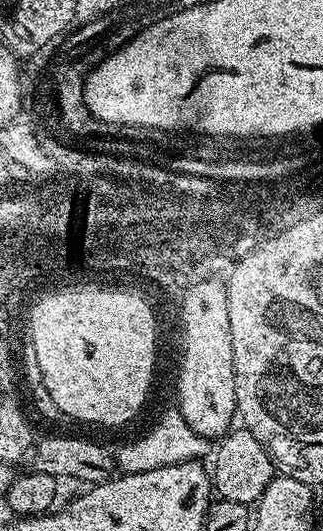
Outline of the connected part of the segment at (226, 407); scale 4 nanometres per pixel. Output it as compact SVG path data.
M217 285L199 286L195 294L187 299L187 314L181 323L183 330L183 359L179 362L179 379L175 382L175 390L179 393L177 409L179 414L202 438L218 440L232 429L237 418L235 401L235 373L233 372L233 336L229 336L229 300L227 293Z

